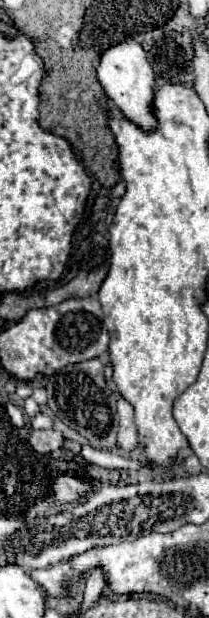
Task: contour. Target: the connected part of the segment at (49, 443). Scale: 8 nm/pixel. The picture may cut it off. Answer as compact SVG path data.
M51 428L51 430L33 430L31 432L31 446L39 454L51 454L53 450L59 450L63 446L65 436Z

